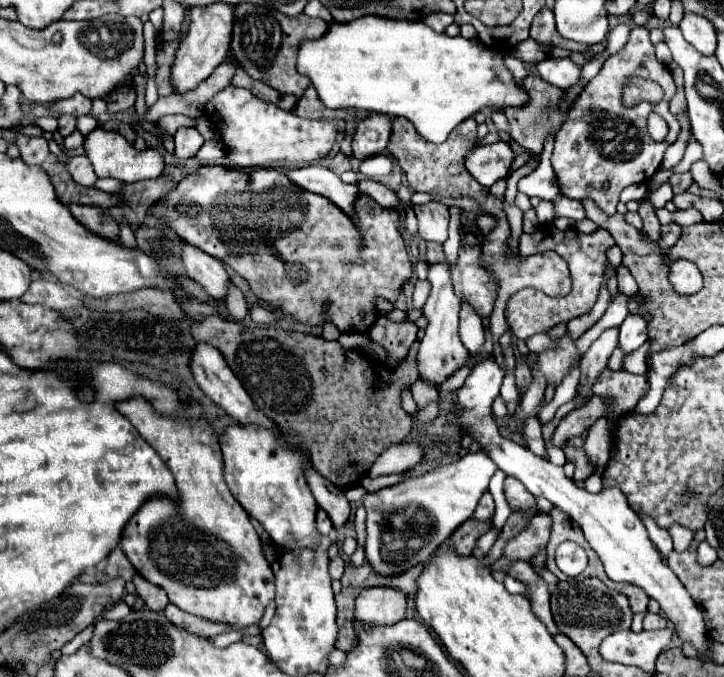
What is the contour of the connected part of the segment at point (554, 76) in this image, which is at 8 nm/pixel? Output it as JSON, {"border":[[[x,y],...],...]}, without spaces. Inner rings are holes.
{"border":[[[545,57],[543,61],[535,63],[535,71],[541,79],[549,81],[551,85],[557,85],[559,89],[569,89],[579,81],[581,69],[567,57],[567,59],[555,59]]]}

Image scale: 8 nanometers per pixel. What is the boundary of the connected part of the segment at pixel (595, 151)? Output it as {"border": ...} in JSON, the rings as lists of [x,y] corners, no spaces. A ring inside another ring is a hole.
{"border":[[[633,27],[627,45],[617,53],[613,53],[611,57],[607,57],[599,75],[593,77],[575,97],[573,109],[569,109],[569,121],[561,125],[555,137],[551,165],[555,169],[561,191],[567,197],[579,201],[583,201],[583,197],[591,197],[605,215],[615,215],[621,189],[625,189],[631,183],[647,183],[659,169],[665,149],[679,135],[679,123],[669,111],[673,91],[675,91],[673,77],[667,65],[657,61],[655,47],[649,41],[649,29]],[[633,77],[657,81],[663,87],[665,97],[655,105],[639,103],[635,107],[625,107],[621,99],[625,81]],[[653,109],[669,123],[669,135],[663,143],[655,143],[647,133],[647,115]],[[603,181],[611,183],[609,191],[601,191]]]}

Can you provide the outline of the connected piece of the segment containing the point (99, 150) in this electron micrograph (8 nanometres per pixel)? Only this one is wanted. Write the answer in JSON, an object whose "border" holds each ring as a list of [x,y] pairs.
{"border":[[[101,127],[93,129],[85,137],[85,151],[87,151],[89,161],[93,163],[97,177],[115,177],[125,183],[135,183],[135,181],[143,181],[143,179],[157,179],[157,177],[161,177],[161,173],[165,169],[165,161],[163,161],[163,155],[159,149],[147,147],[143,151],[137,151],[123,135],[119,135],[117,131],[105,131]]]}

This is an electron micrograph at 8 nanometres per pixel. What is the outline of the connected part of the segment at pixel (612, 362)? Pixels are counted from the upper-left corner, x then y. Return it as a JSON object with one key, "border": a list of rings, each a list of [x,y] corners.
{"border":[[[617,347],[613,351],[613,357],[609,357],[609,363],[607,363],[607,369],[611,371],[623,371],[623,361],[625,361],[627,353],[621,353],[621,347]]]}

